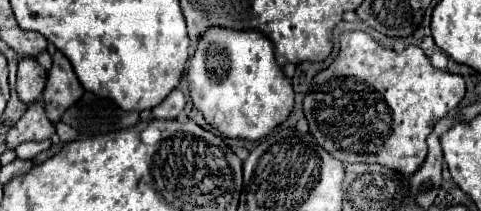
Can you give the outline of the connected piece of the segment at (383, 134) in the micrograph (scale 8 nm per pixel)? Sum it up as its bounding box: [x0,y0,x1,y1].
[304,32,464,176]

